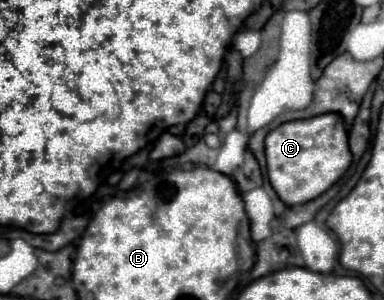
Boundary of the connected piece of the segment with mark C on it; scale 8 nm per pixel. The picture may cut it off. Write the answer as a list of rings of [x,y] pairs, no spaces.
[[[318,114],[316,118],[280,124],[266,136],[268,180],[288,206],[304,204],[326,192],[352,164],[348,132],[340,114]]]

